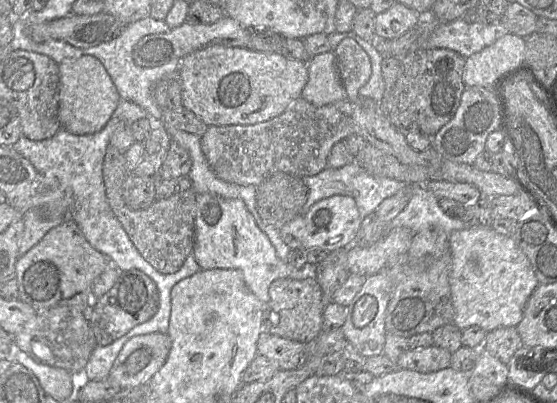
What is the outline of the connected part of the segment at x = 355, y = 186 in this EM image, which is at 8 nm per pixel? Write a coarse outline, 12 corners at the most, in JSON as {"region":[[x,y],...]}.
{"region":[[351,161],[302,177],[311,206],[334,195],[355,200],[364,219],[408,185]]}

